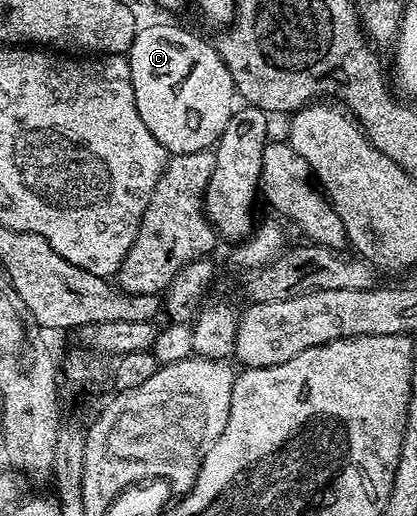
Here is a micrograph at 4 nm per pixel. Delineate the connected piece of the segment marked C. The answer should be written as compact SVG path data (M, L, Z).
M158 23L155 27L143 26L139 30L138 36L135 37L128 52L128 58L130 61L130 80L136 97L136 109L140 113L140 121L144 121L144 125L148 125L148 133L152 133L152 137L156 137L156 141L160 141L160 145L170 155L187 155L188 153L211 150L217 144L218 138L224 133L224 125L228 125L228 117L236 109L236 92L232 73L228 73L228 69L219 57L217 49L214 48L213 42L207 41L205 43L200 36L193 35L192 32L185 31L182 27L173 27L170 23Z

